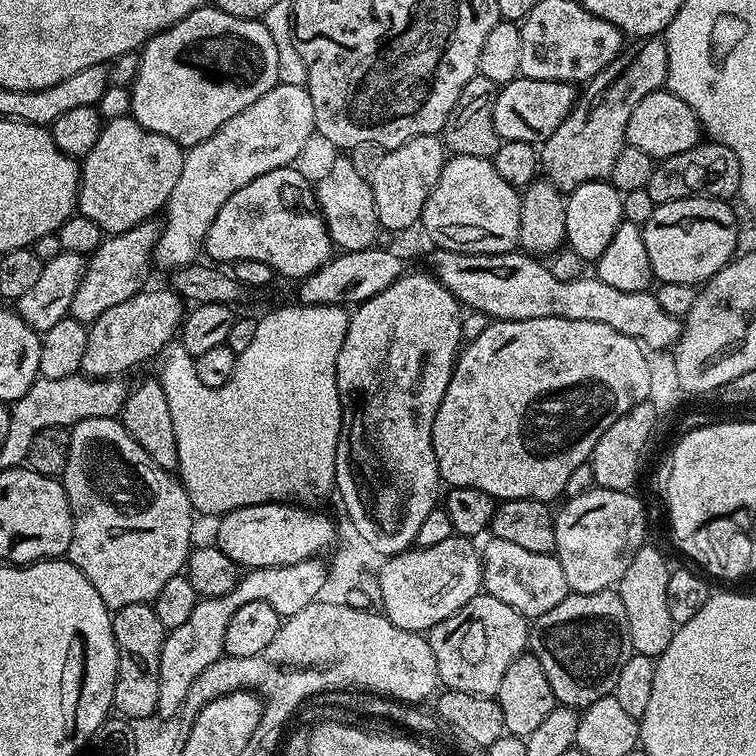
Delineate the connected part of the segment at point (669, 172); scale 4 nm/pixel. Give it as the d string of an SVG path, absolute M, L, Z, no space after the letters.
M701 142L682 154L659 161L650 174L647 191L655 205L678 202L691 196L711 196L714 200L731 201L740 190L740 167L732 148L715 142Z

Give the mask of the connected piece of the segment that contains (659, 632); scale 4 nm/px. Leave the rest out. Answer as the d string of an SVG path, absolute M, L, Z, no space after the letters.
M645 546L639 548L622 574L618 591L622 598L622 606L626 608L626 622L628 623L628 643L631 651L637 656L661 656L670 646L670 638L674 625L670 618L670 606L666 602L666 582L670 564L664 561L664 556L656 548Z

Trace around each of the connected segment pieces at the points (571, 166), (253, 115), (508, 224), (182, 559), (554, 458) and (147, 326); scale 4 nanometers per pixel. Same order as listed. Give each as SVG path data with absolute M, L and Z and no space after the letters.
M644 38L637 44L640 44L637 48L629 47L614 62L610 62L610 66L606 66L583 85L584 92L582 88L576 97L576 105L572 107L562 126L558 126L554 134L550 134L550 138L546 138L539 145L539 167L548 183L553 184L559 192L567 194L586 182L608 180L614 170L614 162L618 162L618 154L626 147L624 131L626 122L630 122L630 114L634 114L634 106L638 106L638 102L646 98L646 94L659 92L665 87L668 78L668 55L663 39Z
M277 82L254 106L246 106L242 114L234 114L213 136L187 149L182 174L178 174L174 194L170 194L162 212L155 267L175 270L193 263L199 257L196 255L201 255L206 234L230 194L270 170L289 167L315 132L314 102L310 102L307 87Z
M449 155L444 162L444 169L426 198L419 221L424 223L427 233L433 239L435 247L451 252L467 252L470 256L478 254L502 254L513 251L518 244L518 226L520 225L521 193L510 182L503 180L494 170L489 158L470 158L469 156Z
M86 418L71 425L70 431L70 458L62 477L72 511L72 537L66 558L90 578L90 586L98 590L98 598L109 610L155 601L158 590L185 571L188 553L194 547L190 498L179 479L159 468L154 458L130 438L119 419Z
M530 318L529 320L492 320L478 338L467 341L457 355L456 366L452 370L450 386L446 386L446 394L442 394L442 402L438 406L438 414L434 418L432 445L438 462L440 479L445 485L454 488L473 488L482 490L497 501L514 498L534 498L545 502L563 493L566 478L578 470L578 466L589 463L594 446L598 446L598 438L606 434L606 430L633 404L642 404L649 399L652 392L652 370L648 366L645 349L639 340L626 334L618 334L618 330L610 330L610 326L602 326L602 322L578 322L566 318Z
M168 286L156 288L153 292L139 292L134 294L134 298L126 298L126 302L118 302L118 306L110 306L110 310L106 310L106 314L99 316L88 328L86 354L80 372L97 380L120 378L125 375L123 372L147 360L155 361L165 346L177 339L185 315L185 301Z

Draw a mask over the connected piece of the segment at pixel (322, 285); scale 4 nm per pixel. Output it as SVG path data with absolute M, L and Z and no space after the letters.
M373 246L366 250L340 252L318 270L314 270L314 274L304 277L295 285L295 299L301 304L355 306L386 290L386 286L393 284L405 271L405 261L399 260L387 248Z

